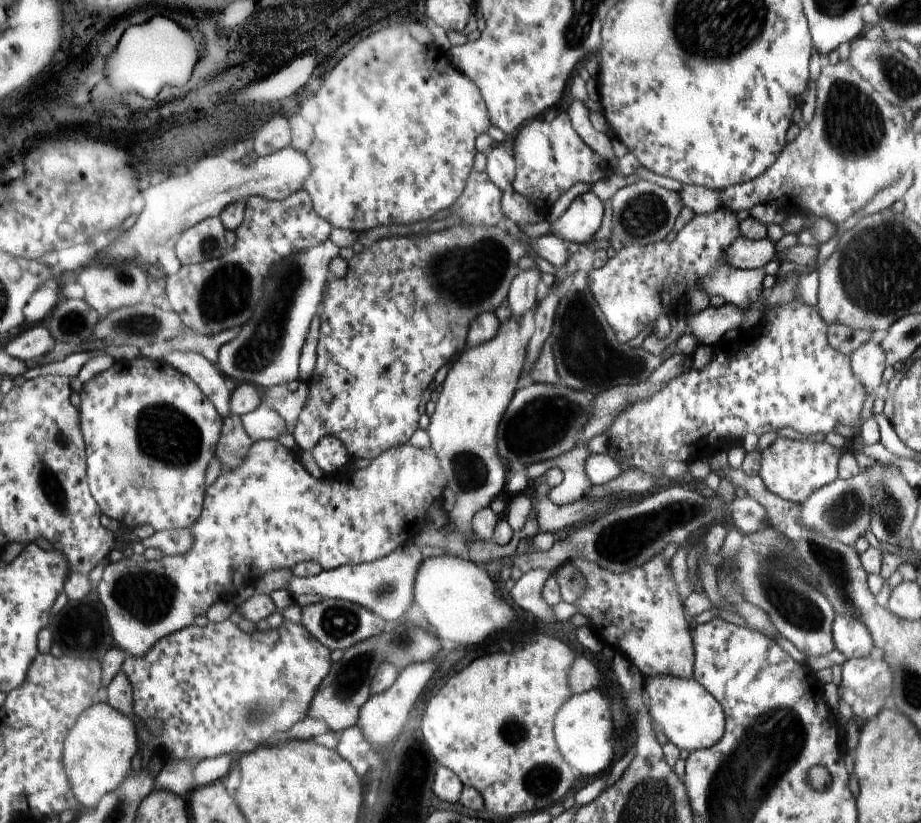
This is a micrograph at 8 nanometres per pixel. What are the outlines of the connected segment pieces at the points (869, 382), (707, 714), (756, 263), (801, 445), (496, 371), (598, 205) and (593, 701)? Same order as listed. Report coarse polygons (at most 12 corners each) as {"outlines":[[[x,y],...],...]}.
{"outlines":[[[875,335],[850,355],[850,368],[870,394],[881,390],[886,354]],[[650,676],[651,719],[680,750],[725,734],[717,697],[694,678]],[[740,236],[724,258],[734,268],[759,269],[775,260],[768,237]],[[780,432],[758,476],[782,500],[804,502],[836,480],[838,447]],[[520,320],[466,349],[428,436],[460,528],[506,484],[496,432],[526,352]],[[578,195],[550,223],[565,242],[590,243],[602,226],[604,202]],[[602,689],[573,694],[554,716],[562,756],[582,776],[612,762]]]}

